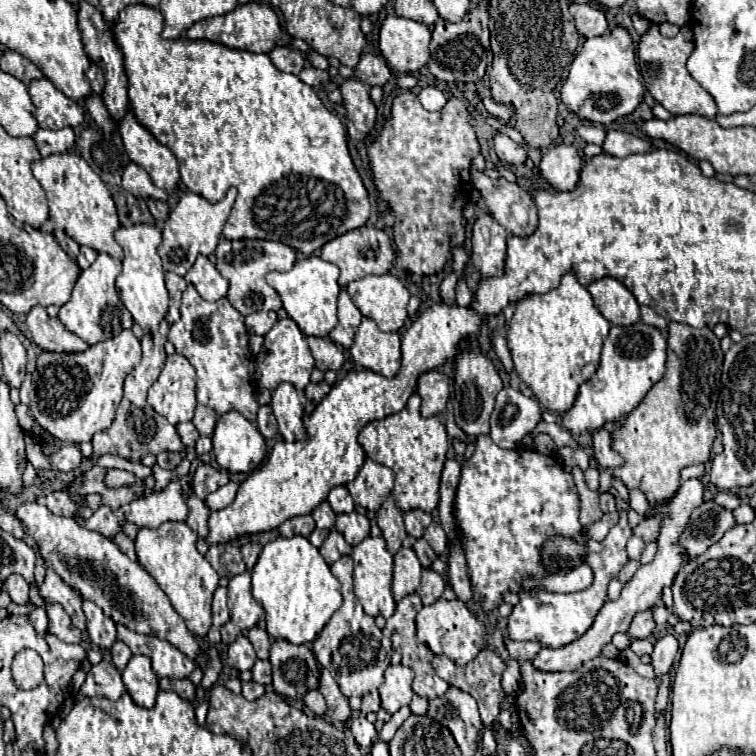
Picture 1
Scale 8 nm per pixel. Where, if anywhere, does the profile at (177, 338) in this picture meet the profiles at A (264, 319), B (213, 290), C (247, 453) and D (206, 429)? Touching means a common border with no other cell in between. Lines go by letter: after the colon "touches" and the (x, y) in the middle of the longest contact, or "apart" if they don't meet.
A: touches (246, 325)
B: touches (202, 296)
C: touches (240, 414)
D: touches (209, 407)

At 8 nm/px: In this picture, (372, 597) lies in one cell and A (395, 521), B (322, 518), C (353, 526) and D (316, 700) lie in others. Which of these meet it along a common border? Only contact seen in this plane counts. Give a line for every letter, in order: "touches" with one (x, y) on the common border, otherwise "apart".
A: touches (386, 546)
B: apart
C: touches (360, 541)
D: apart

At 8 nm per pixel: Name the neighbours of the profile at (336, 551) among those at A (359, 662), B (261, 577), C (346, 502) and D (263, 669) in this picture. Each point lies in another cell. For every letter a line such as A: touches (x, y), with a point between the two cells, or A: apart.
A: touches (339, 558)
B: touches (322, 557)
C: apart
D: apart

